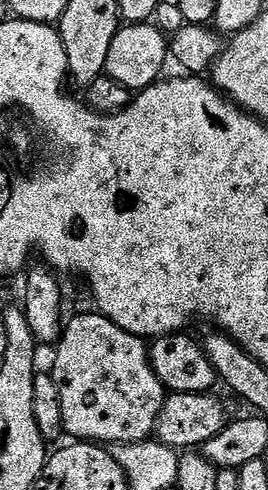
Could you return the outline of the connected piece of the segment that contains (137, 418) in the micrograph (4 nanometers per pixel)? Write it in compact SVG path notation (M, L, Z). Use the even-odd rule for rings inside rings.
M91 313L80 314L69 322L67 319L60 340L54 346L56 359L52 362L50 373L58 384L58 400L62 400L64 434L73 434L73 439L93 444L144 442L151 439L156 433L166 391L148 359L149 343L118 328L118 324L111 322L106 315Z

